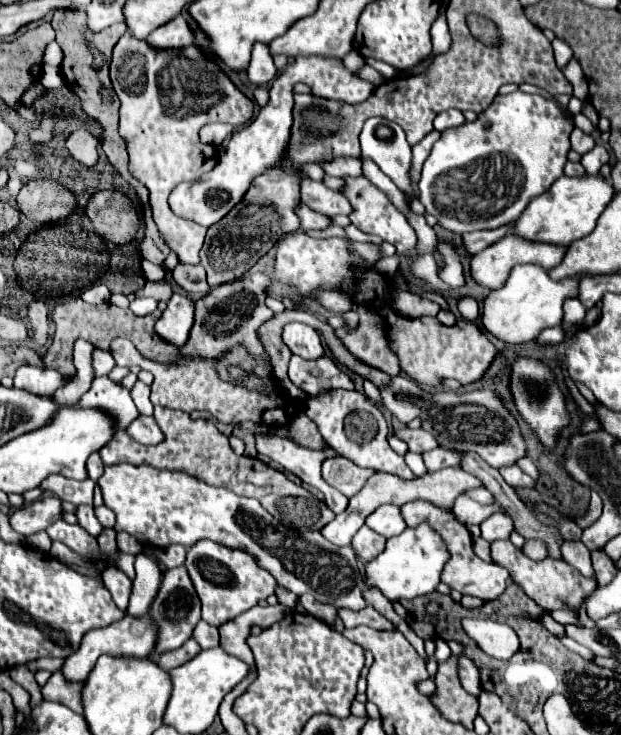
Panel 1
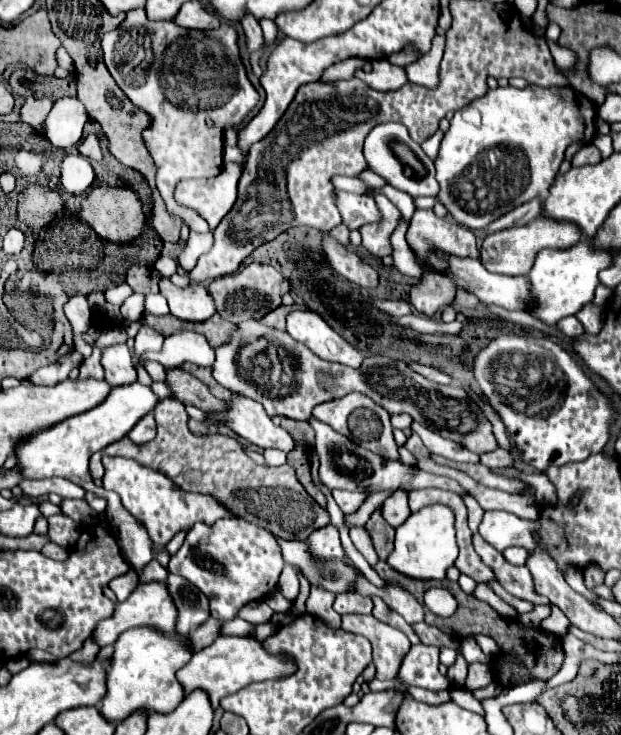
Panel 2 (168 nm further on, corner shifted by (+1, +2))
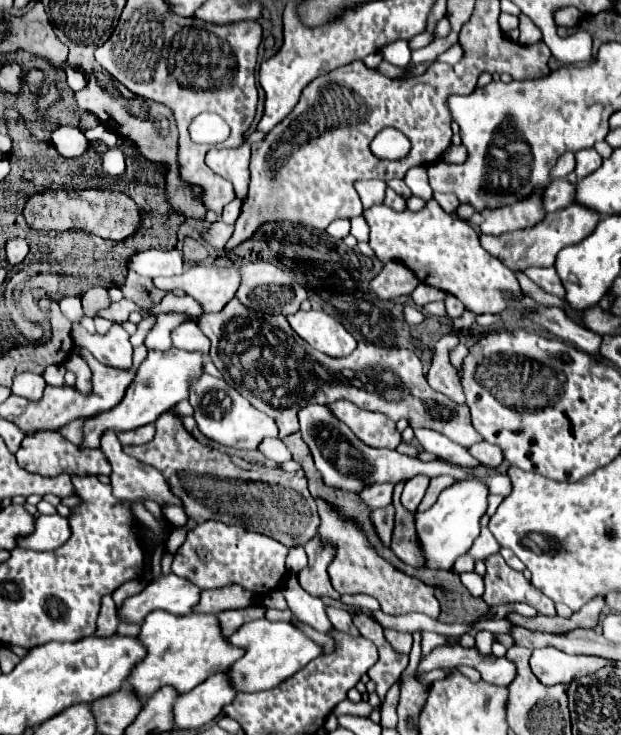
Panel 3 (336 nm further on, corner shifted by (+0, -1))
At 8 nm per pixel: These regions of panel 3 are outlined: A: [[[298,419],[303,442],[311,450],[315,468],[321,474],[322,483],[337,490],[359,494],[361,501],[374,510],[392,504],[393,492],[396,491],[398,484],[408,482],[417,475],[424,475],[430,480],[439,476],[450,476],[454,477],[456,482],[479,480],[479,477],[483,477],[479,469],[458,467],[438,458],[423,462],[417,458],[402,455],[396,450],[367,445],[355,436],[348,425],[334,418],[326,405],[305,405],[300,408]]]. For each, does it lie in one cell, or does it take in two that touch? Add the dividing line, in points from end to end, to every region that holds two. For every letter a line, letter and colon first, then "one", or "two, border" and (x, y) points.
A: two, border (396, 487), (391, 482), (373, 483), (365, 486), (357, 493)

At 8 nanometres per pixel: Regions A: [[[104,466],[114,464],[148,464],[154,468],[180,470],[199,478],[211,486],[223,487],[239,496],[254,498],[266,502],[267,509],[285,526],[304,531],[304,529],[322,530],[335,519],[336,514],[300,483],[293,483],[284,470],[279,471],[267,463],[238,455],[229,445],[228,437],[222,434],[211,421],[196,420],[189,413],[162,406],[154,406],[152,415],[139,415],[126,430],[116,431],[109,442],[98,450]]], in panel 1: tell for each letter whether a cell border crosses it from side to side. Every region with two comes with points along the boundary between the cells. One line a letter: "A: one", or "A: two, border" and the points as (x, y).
A: two, border (153, 414), (163, 434), (163, 439), (159, 443), (139, 443), (126, 430)

